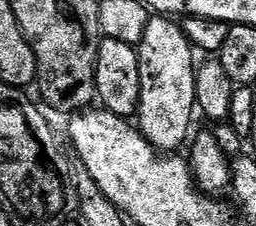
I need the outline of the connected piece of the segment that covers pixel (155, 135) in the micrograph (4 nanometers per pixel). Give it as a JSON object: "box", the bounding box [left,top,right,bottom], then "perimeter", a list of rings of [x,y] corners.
{"box":[135,16,197,152],"perimeter":[[[169,16],[150,17],[147,24],[147,32],[143,36],[140,46],[136,47],[139,64],[139,76],[136,81],[139,83],[141,92],[141,102],[137,106],[135,115],[136,125],[139,127],[141,135],[158,152],[177,152],[181,145],[190,137],[189,125],[193,122],[197,97],[195,96],[195,80],[197,71],[195,61],[193,62],[194,47],[191,45],[188,36],[182,30],[182,27]]]}

